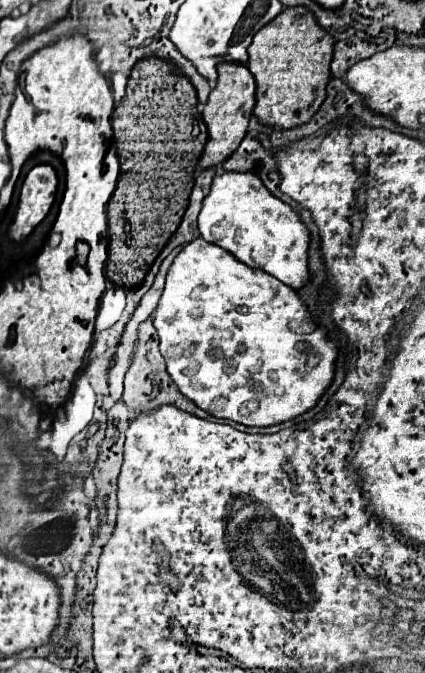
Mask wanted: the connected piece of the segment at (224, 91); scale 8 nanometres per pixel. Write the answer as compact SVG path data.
M223 61L217 65L217 71L219 71L217 83L203 109L203 121L207 123L209 141L207 141L201 161L199 161L201 169L219 165L221 161L225 161L225 157L229 153L233 153L233 149L237 149L237 145L241 143L241 137L245 137L249 117L255 107L255 79L249 73L247 65L235 63L235 61Z

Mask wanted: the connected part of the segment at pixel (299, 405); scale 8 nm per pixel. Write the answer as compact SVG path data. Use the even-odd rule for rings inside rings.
M195 237L193 241L183 245L181 251L177 253L177 257L173 259L173 265L165 279L165 291L155 309L153 325L161 339L161 355L167 361L167 371L173 377L173 381L177 383L177 387L181 389L181 393L185 397L189 397L191 401L195 401L207 413L221 417L221 419L231 419L231 421L251 425L251 427L269 427L269 425L281 423L281 421L289 421L289 419L309 411L319 401L319 397L325 393L325 389L329 387L329 383L333 379L333 363L337 359L337 347L335 347L335 343L331 343L327 339L325 329L319 329L313 323L313 319L311 319L305 303L299 299L297 291L289 285L283 285L273 275L267 275L265 271L247 267L243 261L237 261L237 257L229 255L223 247L213 245L213 243L205 241L203 237Z

